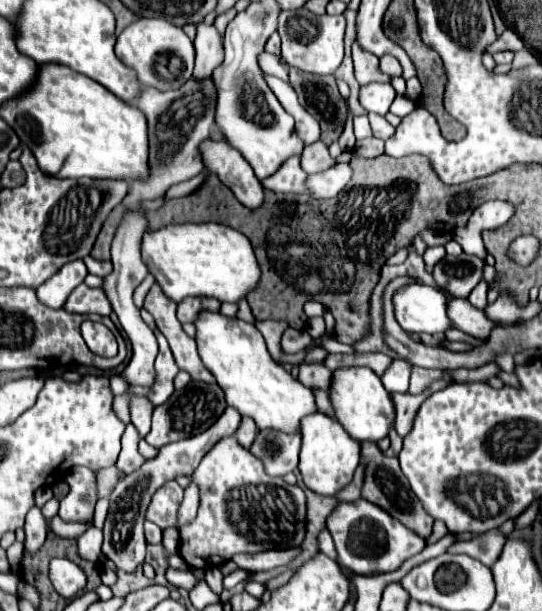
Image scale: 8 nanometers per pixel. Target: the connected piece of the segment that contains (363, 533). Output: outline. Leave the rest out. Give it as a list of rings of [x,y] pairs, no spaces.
[[[365,498],[355,502],[341,502],[327,518],[327,528],[333,536],[337,550],[337,564],[351,568],[357,574],[369,572],[393,572],[407,558],[419,554],[425,548],[425,540],[389,516],[381,506],[371,504]]]

